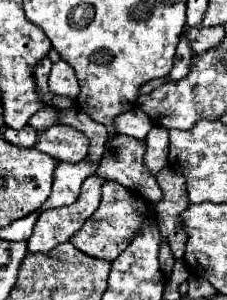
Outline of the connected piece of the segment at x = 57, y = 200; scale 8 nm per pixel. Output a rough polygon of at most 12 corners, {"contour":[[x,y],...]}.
{"contour":[[58,162],[52,194],[40,210],[76,202],[98,164]]}

